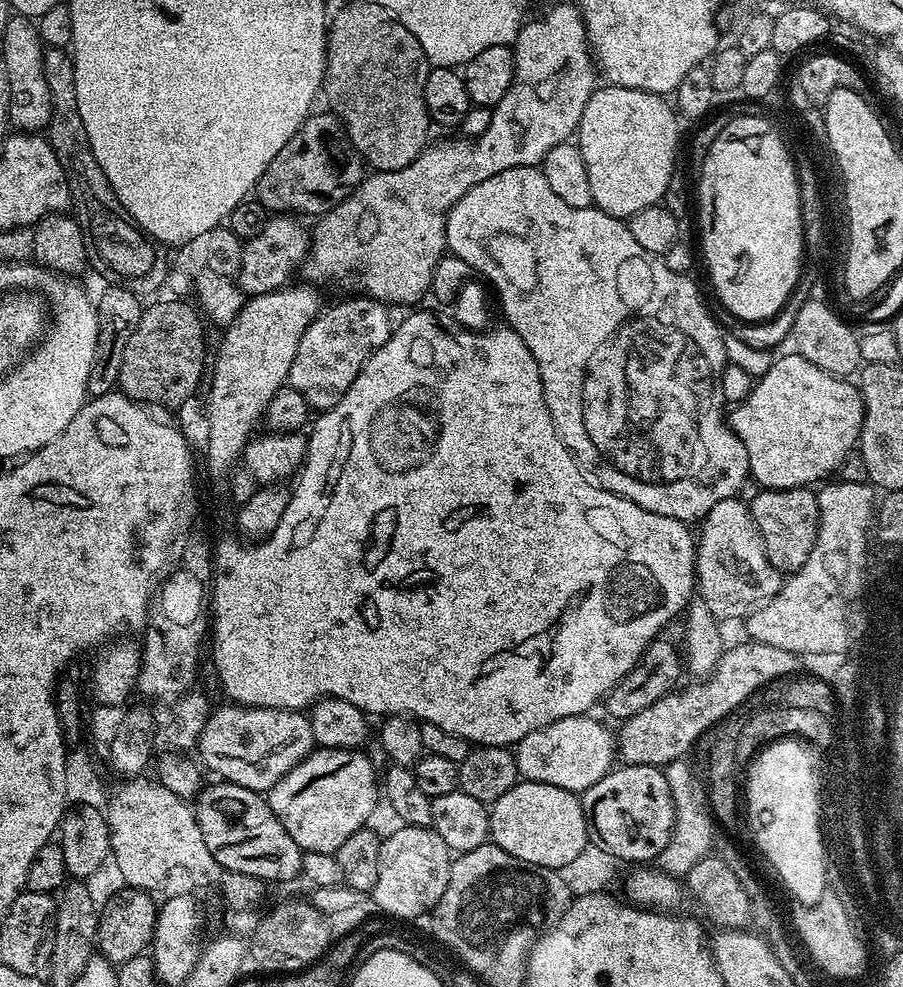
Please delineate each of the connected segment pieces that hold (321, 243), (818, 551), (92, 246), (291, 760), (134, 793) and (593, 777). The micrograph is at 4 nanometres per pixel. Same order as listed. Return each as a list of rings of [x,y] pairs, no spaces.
[[[575,3],[572,4],[556,4],[549,10],[545,16],[540,16],[537,20],[529,19],[527,23],[521,27],[520,32],[516,35],[516,43],[514,45],[514,78],[510,82],[510,90],[506,90],[506,94],[502,94],[502,98],[492,108],[492,117],[490,118],[490,126],[486,132],[480,136],[471,138],[459,138],[460,140],[444,140],[441,144],[433,143],[431,146],[425,147],[424,151],[418,154],[418,158],[414,158],[414,162],[410,162],[410,166],[406,166],[402,170],[394,170],[393,172],[373,171],[371,174],[365,175],[358,187],[347,196],[338,206],[334,206],[324,216],[319,217],[315,221],[316,224],[310,228],[310,247],[308,250],[308,258],[306,261],[306,269],[308,268],[307,279],[312,282],[318,280],[340,280],[343,276],[356,276],[356,280],[361,284],[363,291],[372,299],[380,301],[385,306],[393,306],[392,304],[412,304],[408,306],[416,306],[420,299],[425,295],[429,295],[432,287],[432,275],[435,266],[440,258],[445,255],[448,243],[446,242],[446,222],[448,221],[448,211],[455,206],[458,198],[462,198],[462,194],[466,194],[466,190],[470,190],[474,186],[478,186],[478,182],[486,182],[486,178],[494,178],[494,174],[502,174],[502,170],[510,170],[511,168],[535,168],[546,158],[546,154],[554,146],[571,141],[577,128],[580,127],[580,119],[582,118],[582,110],[586,110],[586,102],[590,102],[590,94],[596,91],[598,87],[598,69],[595,59],[592,55],[592,49],[588,47],[588,31],[584,25],[584,17],[581,16],[579,7]]]
[[[837,479],[836,484],[832,483],[825,483],[816,492],[816,501],[820,511],[820,525],[816,535],[816,545],[814,550],[810,550],[810,558],[806,558],[806,562],[801,568],[791,573],[781,583],[780,593],[777,596],[765,600],[763,604],[749,612],[746,617],[748,632],[752,635],[749,637],[755,643],[778,646],[778,650],[790,650],[799,657],[803,656],[805,651],[818,652],[823,646],[839,643],[845,605],[847,599],[851,599],[855,590],[860,588],[863,551],[870,546],[870,540],[867,540],[867,536],[868,532],[870,536],[870,525],[874,520],[874,500],[872,504],[874,488],[871,483],[859,484],[841,479]]]
[[[45,47],[44,73],[46,86],[50,86],[52,103],[46,139],[68,179],[71,207],[84,231],[91,267],[96,267],[97,274],[105,276],[109,285],[125,288],[136,296],[147,298],[151,292],[167,285],[170,275],[169,249],[136,225],[136,219],[128,213],[126,206],[122,206],[122,202],[118,202],[118,194],[114,194],[106,174],[102,174],[102,166],[98,166],[98,158],[94,158],[94,150],[90,150],[90,138],[86,138],[86,126],[80,114],[78,69],[71,55],[63,48]]]
[[[225,704],[209,713],[206,726],[196,747],[199,761],[203,767],[216,772],[223,781],[265,793],[281,780],[290,770],[315,749],[313,731],[305,713],[297,709],[246,707],[244,705]]]
[[[139,776],[122,783],[111,793],[106,807],[112,862],[122,882],[162,898],[189,895],[208,886],[218,891],[223,867],[210,854],[193,807],[183,805],[180,797],[155,779]]]
[[[595,715],[571,716],[562,718],[558,722],[550,722],[519,740],[514,746],[516,765],[520,771],[520,780],[530,782],[542,782],[546,786],[558,786],[567,792],[582,794],[594,782],[598,782],[614,767],[614,761],[618,756],[618,740],[612,732],[600,720],[595,720]]]

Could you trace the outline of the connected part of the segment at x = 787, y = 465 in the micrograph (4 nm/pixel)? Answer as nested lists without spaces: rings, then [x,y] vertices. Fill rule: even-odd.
[[[788,350],[785,356],[777,355],[770,370],[753,383],[748,397],[730,412],[731,430],[742,446],[746,446],[751,479],[756,479],[761,489],[774,490],[807,488],[827,481],[831,477],[828,475],[839,469],[846,454],[857,447],[863,421],[864,400],[860,397],[859,387],[851,379],[835,376],[814,366],[814,362],[806,362],[806,358],[794,350]]]

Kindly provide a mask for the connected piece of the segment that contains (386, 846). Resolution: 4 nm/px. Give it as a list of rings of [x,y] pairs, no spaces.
[[[399,825],[388,838],[381,841],[378,858],[378,881],[372,889],[370,896],[374,898],[376,908],[393,919],[414,919],[415,916],[430,910],[441,900],[442,893],[450,878],[452,851],[446,842],[438,836],[437,832],[429,827],[414,827],[412,825]]]

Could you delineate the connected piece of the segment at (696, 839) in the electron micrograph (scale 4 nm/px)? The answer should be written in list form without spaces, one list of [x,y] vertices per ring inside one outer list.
[[[672,761],[665,765],[663,769],[667,785],[670,786],[671,798],[675,806],[675,830],[672,832],[670,842],[666,849],[657,857],[657,865],[661,871],[668,872],[677,878],[685,877],[691,866],[700,861],[704,856],[709,855],[714,846],[716,835],[714,836],[714,818],[711,814],[711,808],[708,807],[707,789],[694,776],[687,761]]]

